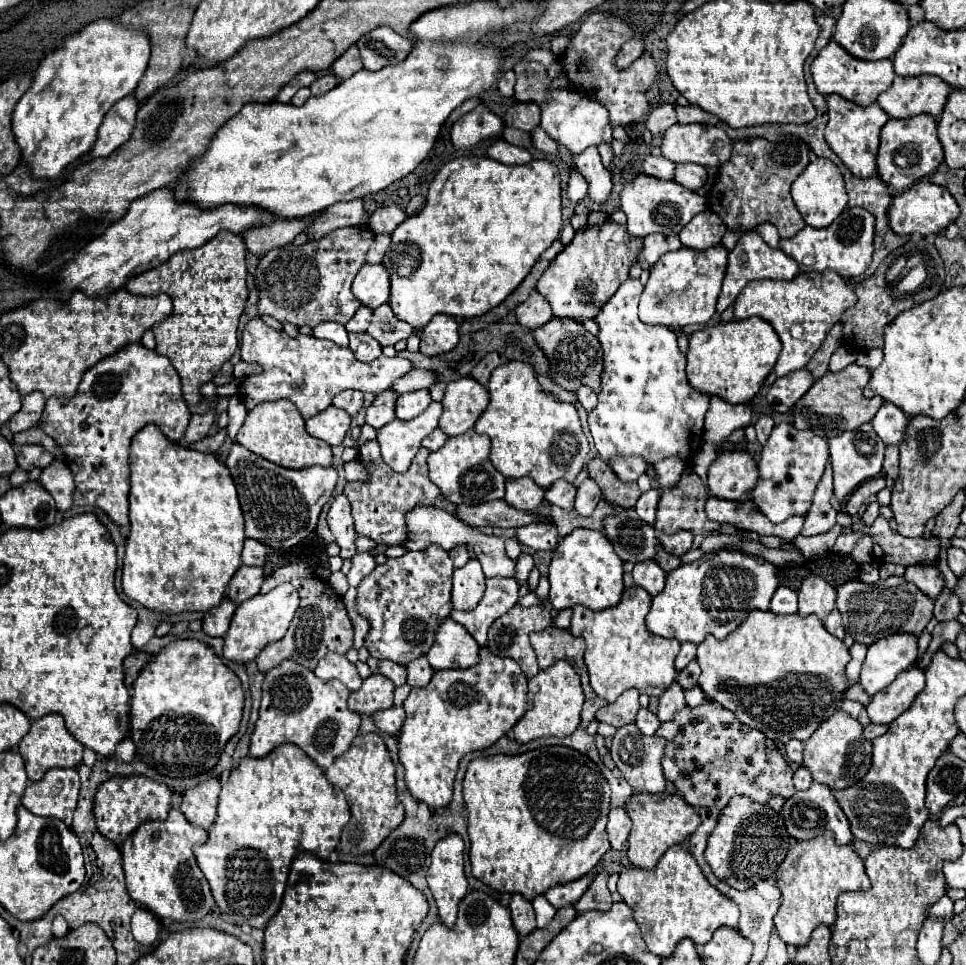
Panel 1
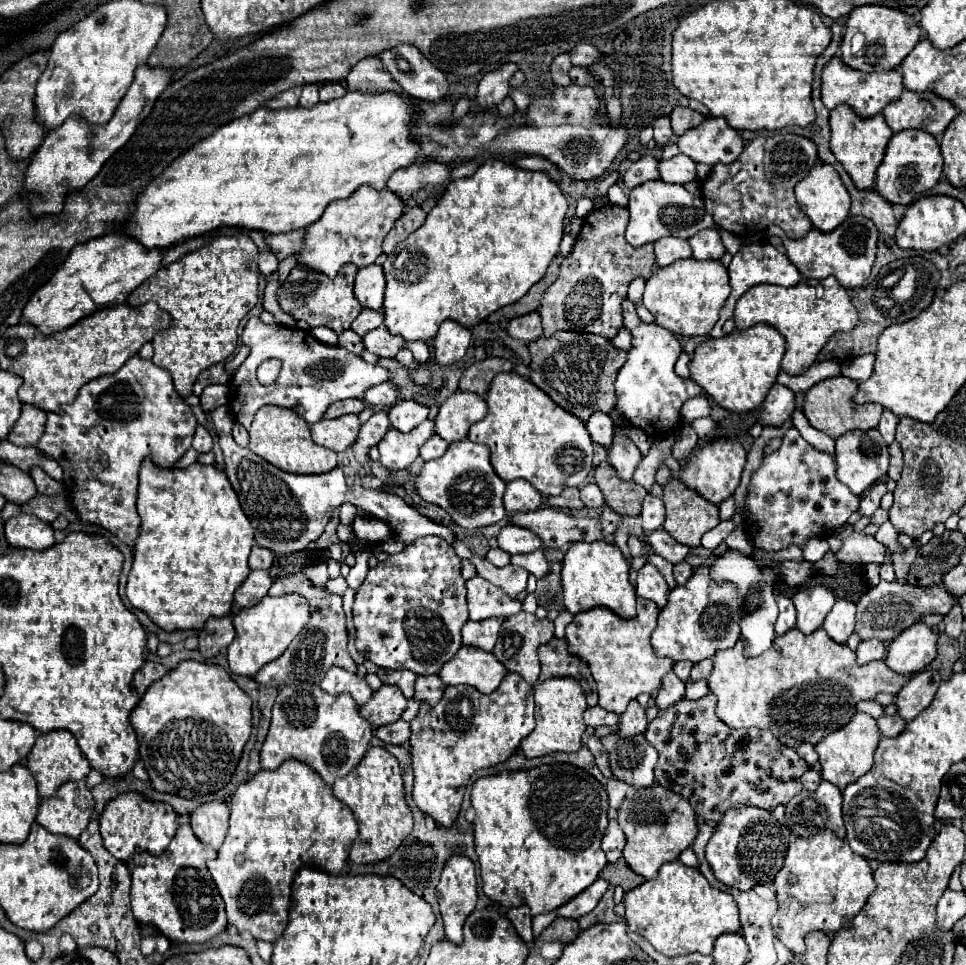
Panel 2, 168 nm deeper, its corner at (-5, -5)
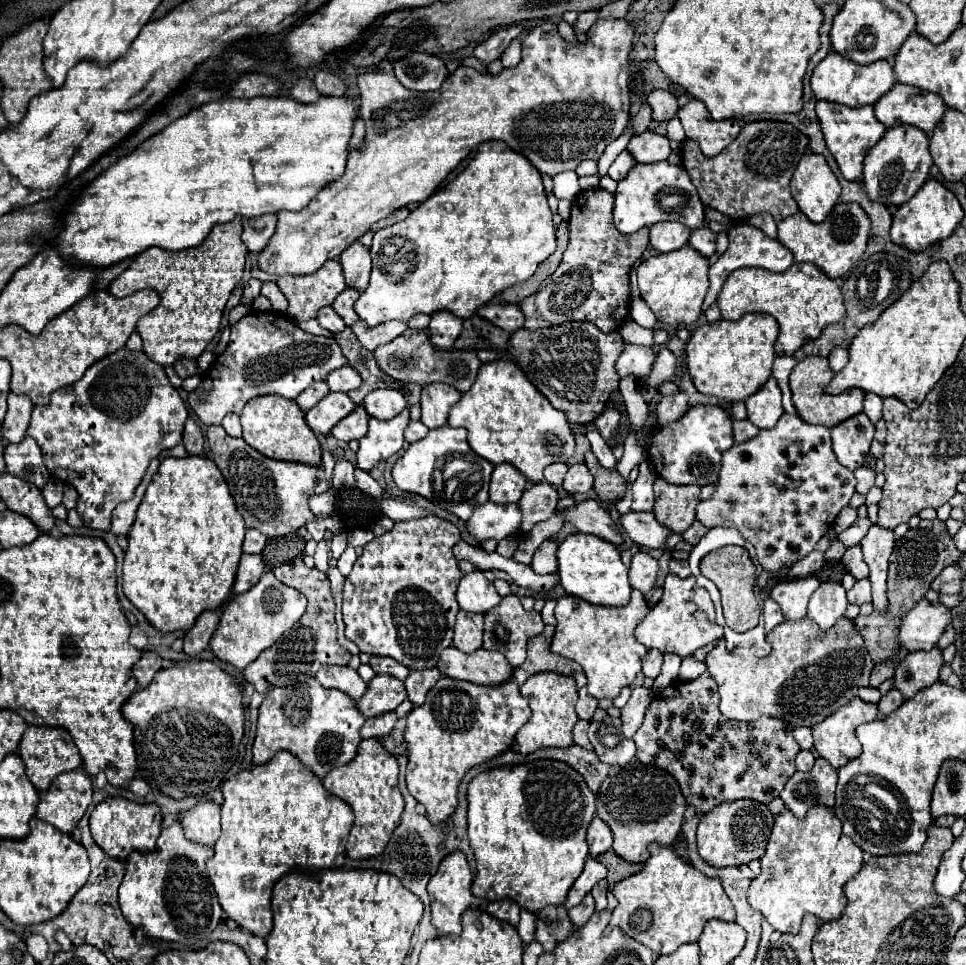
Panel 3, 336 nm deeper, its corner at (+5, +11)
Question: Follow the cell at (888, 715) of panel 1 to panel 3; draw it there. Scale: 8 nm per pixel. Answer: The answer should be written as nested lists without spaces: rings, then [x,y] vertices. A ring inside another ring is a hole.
[[[936,646],[932,650],[918,650],[910,652],[898,666],[898,672],[894,674],[896,688],[906,698],[912,698],[918,690],[932,686],[940,678],[940,668],[944,666],[942,650]]]

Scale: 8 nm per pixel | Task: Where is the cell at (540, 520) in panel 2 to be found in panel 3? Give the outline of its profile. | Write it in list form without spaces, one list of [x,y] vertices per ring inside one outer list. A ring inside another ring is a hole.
[[[584,500],[578,506],[572,506],[562,512],[562,518],[578,528],[578,532],[594,534],[598,538],[608,540],[614,546],[622,546],[622,530],[614,524],[610,514],[596,502],[596,500]]]

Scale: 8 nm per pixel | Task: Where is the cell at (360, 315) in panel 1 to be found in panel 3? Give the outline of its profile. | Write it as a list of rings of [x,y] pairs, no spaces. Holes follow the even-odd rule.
[[[346,288],[342,294],[336,296],[336,300],[334,300],[334,304],[332,304],[332,308],[338,312],[338,316],[340,316],[348,326],[352,326],[354,322],[358,322],[358,316],[356,316],[356,312],[354,312],[354,302],[358,300],[358,296],[360,296],[358,290]]]

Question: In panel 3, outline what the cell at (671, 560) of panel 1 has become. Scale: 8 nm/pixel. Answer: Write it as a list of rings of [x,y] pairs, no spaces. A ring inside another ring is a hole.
[[[670,560],[670,572],[680,576],[680,578],[688,578],[690,576],[690,566],[686,560]]]

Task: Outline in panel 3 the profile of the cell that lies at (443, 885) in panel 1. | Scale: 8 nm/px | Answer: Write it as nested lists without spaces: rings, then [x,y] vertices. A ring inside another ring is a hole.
[[[452,852],[450,856],[446,856],[446,860],[442,860],[438,872],[430,878],[430,884],[428,884],[432,924],[436,926],[438,932],[442,932],[442,934],[456,934],[456,936],[462,932],[460,916],[472,904],[470,886],[472,886],[472,870],[470,870],[470,866],[466,862],[466,856],[462,852]]]

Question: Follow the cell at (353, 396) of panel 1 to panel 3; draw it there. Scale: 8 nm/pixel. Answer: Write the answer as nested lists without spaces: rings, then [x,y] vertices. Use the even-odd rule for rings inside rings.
[[[318,382],[318,384],[312,384],[310,388],[306,388],[306,392],[302,392],[298,398],[296,398],[296,404],[300,406],[302,412],[308,412],[312,406],[316,406],[326,394],[328,394],[328,384],[326,382]]]

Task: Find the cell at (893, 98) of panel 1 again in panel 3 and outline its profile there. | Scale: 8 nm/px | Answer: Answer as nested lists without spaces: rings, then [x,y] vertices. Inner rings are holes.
[[[894,84],[894,88],[874,104],[874,112],[886,128],[910,124],[922,132],[932,132],[938,120],[942,120],[946,106],[938,94],[906,84]]]

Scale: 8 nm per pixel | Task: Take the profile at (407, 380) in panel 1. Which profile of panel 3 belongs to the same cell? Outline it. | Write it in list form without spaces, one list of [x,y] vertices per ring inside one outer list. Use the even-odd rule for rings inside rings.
[[[346,366],[346,368],[336,368],[334,372],[330,372],[330,376],[326,376],[326,384],[330,392],[350,392],[354,388],[360,388],[362,380],[358,372],[354,372],[354,368]]]

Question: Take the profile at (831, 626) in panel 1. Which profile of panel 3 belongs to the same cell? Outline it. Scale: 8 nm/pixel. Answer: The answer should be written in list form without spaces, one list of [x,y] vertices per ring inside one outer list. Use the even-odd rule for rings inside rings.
[[[824,582],[810,598],[808,618],[812,618],[820,626],[820,630],[828,630],[844,614],[846,606],[846,590],[842,588],[842,584]]]

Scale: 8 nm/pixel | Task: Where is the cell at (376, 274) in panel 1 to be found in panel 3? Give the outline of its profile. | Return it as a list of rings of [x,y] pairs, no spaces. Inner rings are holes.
[[[358,240],[340,254],[346,284],[356,290],[364,290],[370,276],[370,252]]]

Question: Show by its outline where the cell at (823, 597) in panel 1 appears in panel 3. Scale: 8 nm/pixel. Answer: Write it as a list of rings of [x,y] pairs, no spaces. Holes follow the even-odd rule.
[[[816,576],[782,580],[772,588],[770,596],[774,598],[776,604],[780,604],[786,620],[800,620],[806,616],[808,600],[818,586],[820,586],[820,582]]]

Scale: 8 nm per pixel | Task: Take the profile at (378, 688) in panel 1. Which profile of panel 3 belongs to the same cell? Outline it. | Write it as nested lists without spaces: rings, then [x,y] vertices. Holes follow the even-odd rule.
[[[378,674],[370,684],[366,694],[358,700],[358,710],[366,718],[374,718],[396,710],[406,700],[406,688],[394,676]]]

